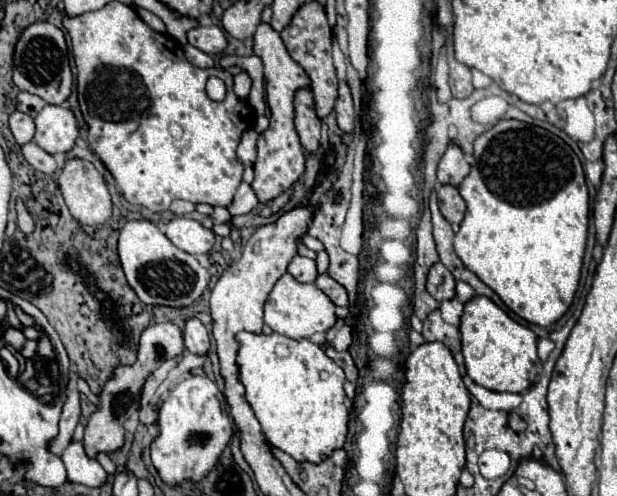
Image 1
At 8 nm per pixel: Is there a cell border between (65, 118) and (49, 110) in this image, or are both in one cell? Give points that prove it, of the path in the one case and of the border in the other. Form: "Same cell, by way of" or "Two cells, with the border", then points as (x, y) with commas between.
Same cell, by way of (57, 111)

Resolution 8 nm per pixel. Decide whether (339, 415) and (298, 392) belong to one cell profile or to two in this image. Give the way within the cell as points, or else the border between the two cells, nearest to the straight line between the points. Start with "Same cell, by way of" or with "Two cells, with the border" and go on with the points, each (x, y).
Same cell, by way of (335, 413), (318, 402)

